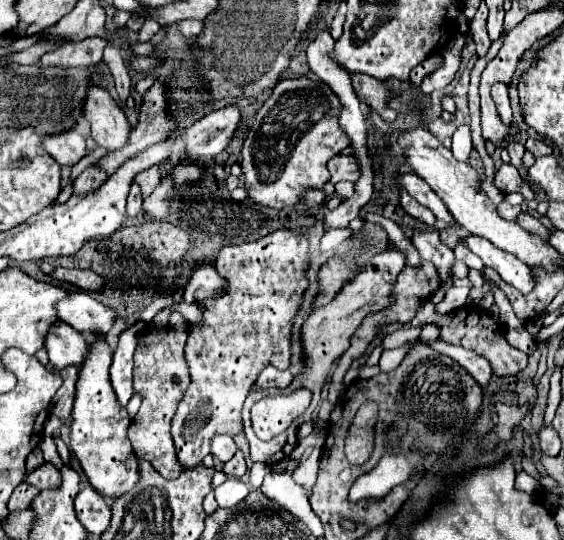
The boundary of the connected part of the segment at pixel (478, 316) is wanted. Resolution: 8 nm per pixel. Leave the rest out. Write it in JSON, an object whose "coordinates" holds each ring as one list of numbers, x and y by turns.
{"coordinates":[[424,302,424,306,420,306,420,310,418,310,418,314,414,316,412,322,408,322,408,324,384,324,384,326,378,328,378,334,384,336,384,334,392,334,392,332,402,330,402,328,416,328,416,326,422,328,426,324,438,326,438,330,440,330,438,340,444,340,444,342,460,346,460,348,474,350,476,354,484,356,490,362,490,366,492,366,492,370,494,370,496,376,518,374,528,364,528,354,522,352,522,350,518,350,518,348,514,348,514,346,510,346,508,340,502,336,502,328,492,320,492,314,488,310,482,310,476,304,462,306,462,308,458,308,458,310,450,312,450,314,440,314,440,312,436,312,434,302,428,302,428,304]]}

